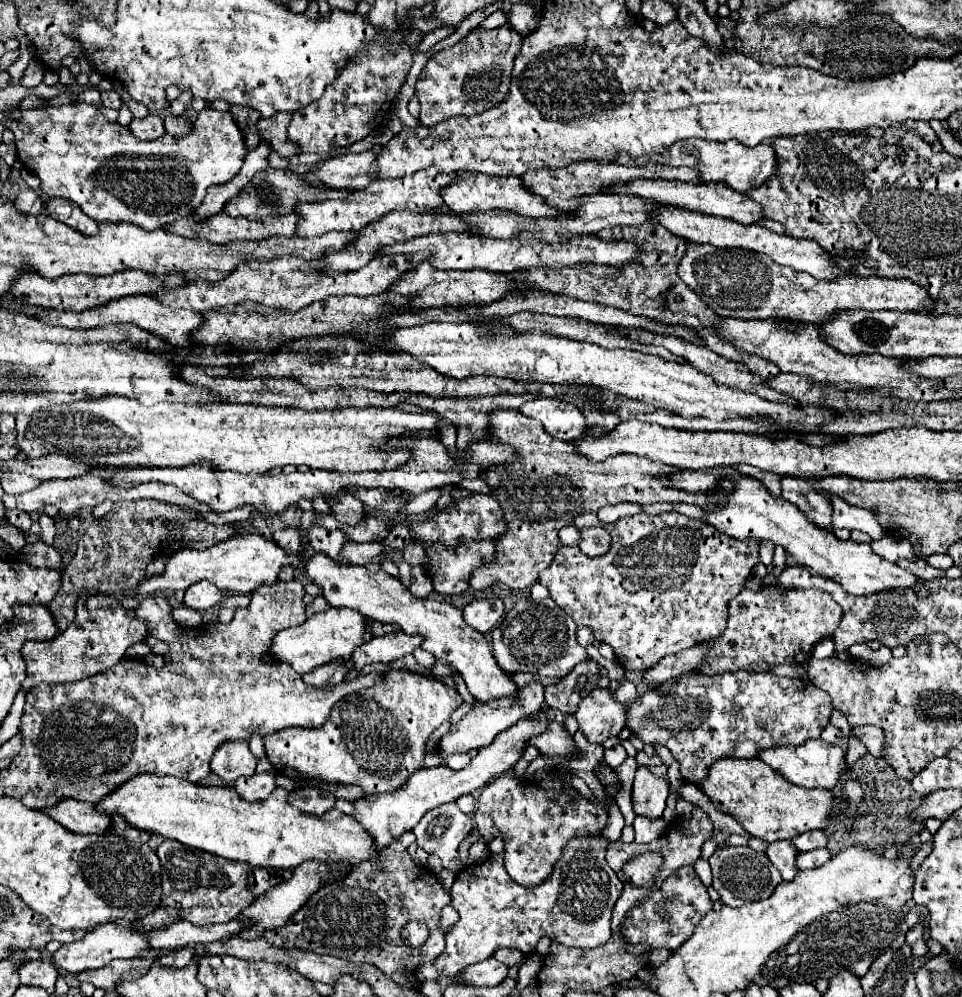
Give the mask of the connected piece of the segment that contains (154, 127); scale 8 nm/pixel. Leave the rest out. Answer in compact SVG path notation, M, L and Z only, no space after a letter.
M149 114L145 118L133 118L129 128L131 128L131 134L137 136L139 140L155 140L165 136L163 118L157 114Z

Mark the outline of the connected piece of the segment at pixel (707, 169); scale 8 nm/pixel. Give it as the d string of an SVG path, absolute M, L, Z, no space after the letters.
M731 140L731 142L701 142L701 154L697 156L695 152L697 152L697 148L693 148L691 166L701 170L701 176L705 182L723 182L743 194L765 184L775 174L775 166L777 166L775 150L765 144L749 148L749 146L739 146L739 142L735 142L735 140Z

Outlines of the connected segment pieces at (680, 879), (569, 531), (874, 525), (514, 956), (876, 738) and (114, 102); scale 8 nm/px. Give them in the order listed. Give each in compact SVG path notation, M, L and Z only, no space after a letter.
M683 866L675 870L661 888L653 890L641 904L633 906L627 912L627 918L621 922L621 934L629 944L649 944L651 948L677 950L701 922L701 918L713 908L713 902L701 884L693 866Z
M565 526L559 530L559 542L563 546L577 546L579 542L579 530L575 526Z
M831 496L829 498L833 504L833 528L847 528L847 530L859 530L859 532L867 532L871 536L871 540L881 540L885 538L885 530L883 526L875 520L875 516L865 510L865 508L857 508L847 504L845 500Z
M499 948L499 950L495 952L495 958L497 958L499 962L503 962L507 968L517 966L517 964L521 964L521 962L525 960L525 956L523 956L519 950L513 950L513 948Z
M853 726L851 728L851 736L859 738L873 756L881 756L881 748L883 748L883 742L885 742L885 736L883 736L883 730L877 728L877 726Z
M105 90L105 92L101 92L101 102L103 102L103 106L107 106L107 108L113 108L113 110L119 110L121 108L121 98L119 98L119 94L115 92L115 90Z

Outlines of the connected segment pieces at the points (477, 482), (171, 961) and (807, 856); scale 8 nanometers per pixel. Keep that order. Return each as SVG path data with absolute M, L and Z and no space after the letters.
M475 478L475 480L463 480L463 482L459 482L459 486L461 486L461 488L471 490L471 492L483 492L483 494L491 494L491 486L483 484L483 482L481 482L481 478Z
M183 948L183 950L175 950L173 954L161 958L159 962L167 964L167 966L179 966L179 968L183 968L183 966L187 966L191 962L191 958L193 958L193 950L191 948Z
M819 848L819 850L811 850L811 852L801 852L801 854L797 856L797 868L799 868L799 870L819 868L819 866L823 866L829 858L831 858L831 850L829 850L829 848Z

